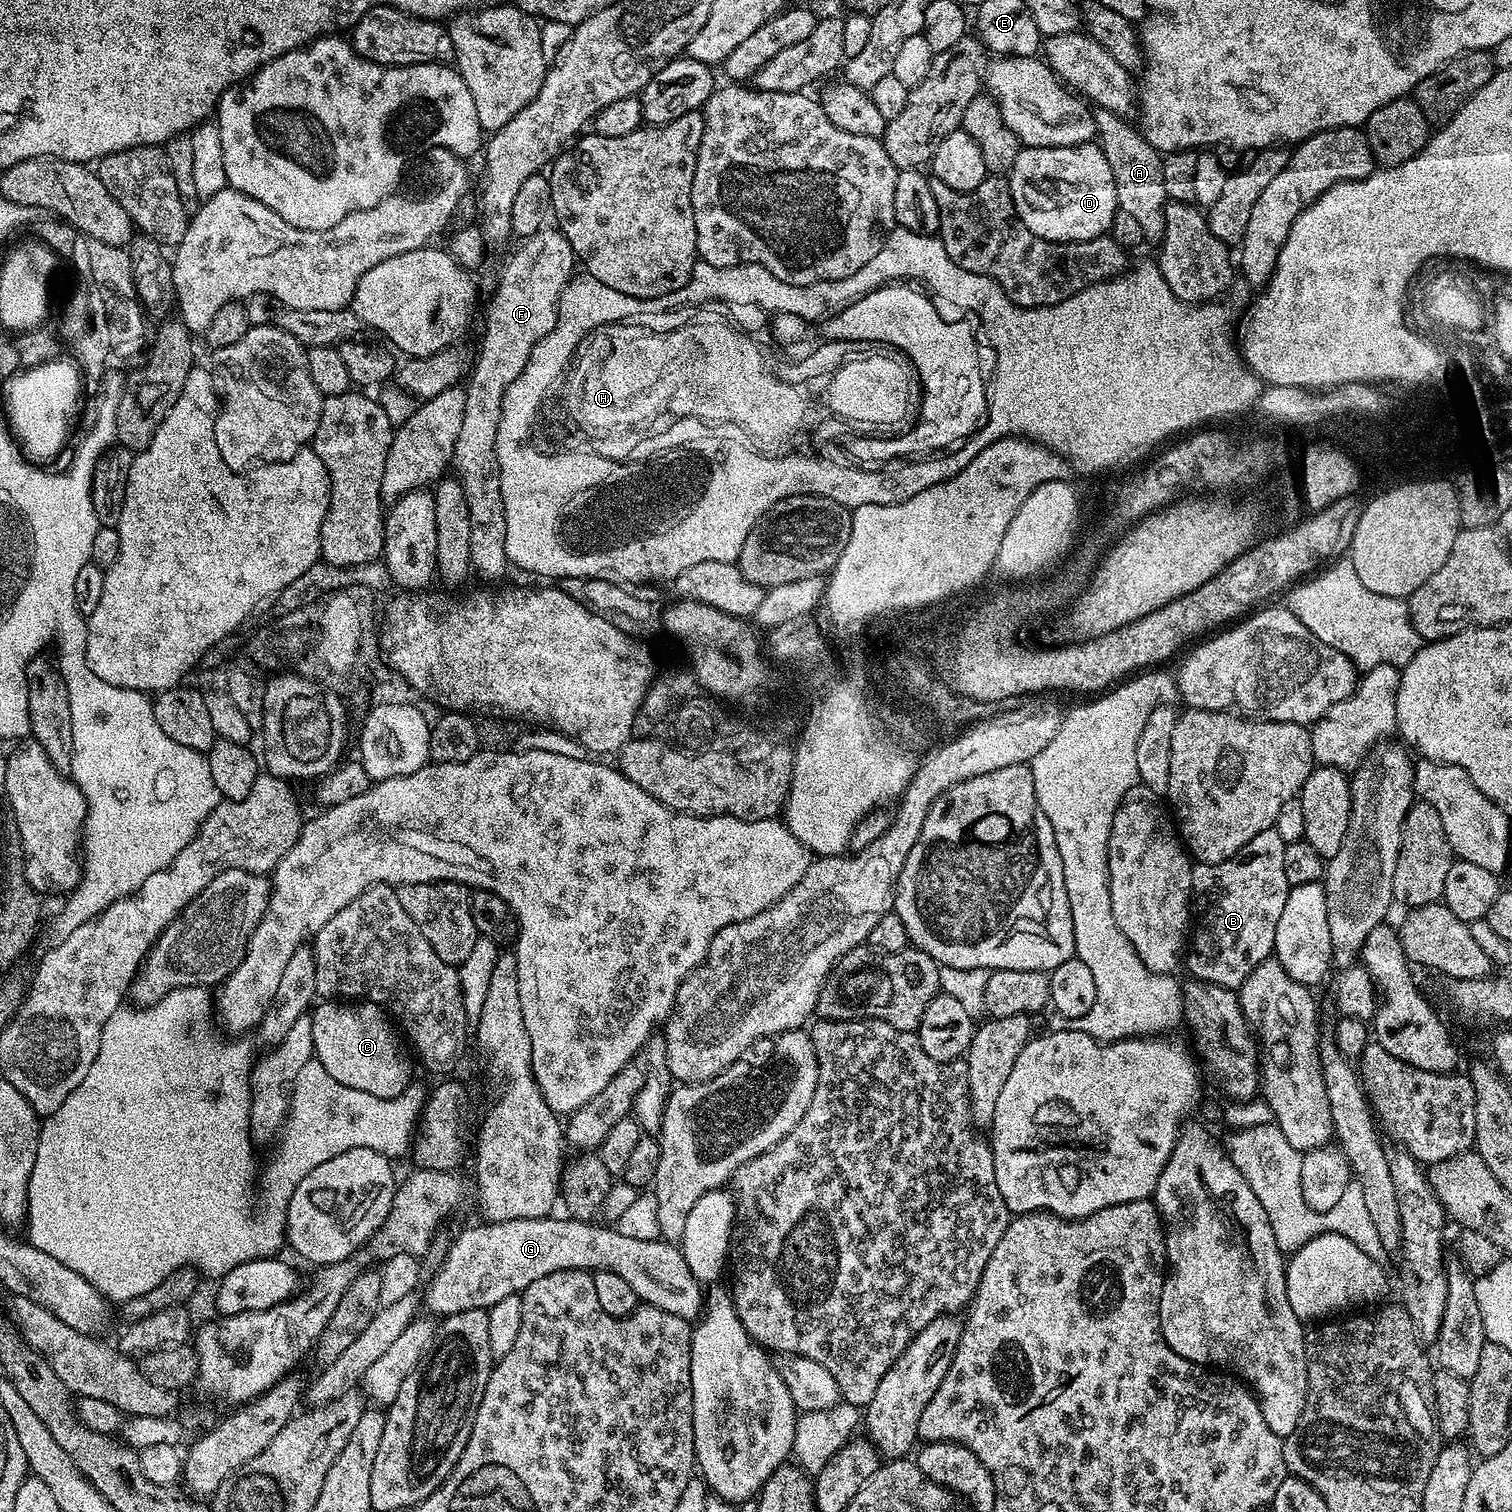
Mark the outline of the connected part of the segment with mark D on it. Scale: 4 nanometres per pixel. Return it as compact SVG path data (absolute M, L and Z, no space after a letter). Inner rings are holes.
M1089 142L1087 144L1077 144L1075 148L1029 148L1027 146L1019 149L1021 152L1015 153L1014 159L1011 161L1012 176L1010 175L1010 183L1012 185L1012 201L1016 207L1016 215L1019 220L1025 224L1030 231L1038 234L1047 240L1059 240L1067 242L1070 240L1089 240L1095 236L1105 235L1112 227L1112 220L1118 211L1116 203L1116 191L1114 190L1114 174L1110 170L1110 162L1106 162L1106 154L1099 146L1099 143Z

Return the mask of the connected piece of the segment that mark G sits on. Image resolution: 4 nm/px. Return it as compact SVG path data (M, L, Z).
M507 1220L506 1222L479 1222L473 1228L464 1228L456 1236L456 1241L448 1248L436 1277L428 1284L428 1293L423 1293L422 1300L436 1318L450 1314L458 1314L462 1310L475 1308L490 1309L494 1302L502 1302L507 1296L519 1296L538 1278L546 1278L546 1274L554 1274L558 1270L600 1269L618 1274L626 1280L630 1290L645 1304L653 1304L656 1308L666 1310L670 1314L678 1314L689 1322L695 1321L702 1312L702 1284L695 1280L692 1271L686 1266L683 1251L675 1243L658 1240L639 1240L626 1238L626 1234L618 1234L615 1227L601 1226L587 1220Z

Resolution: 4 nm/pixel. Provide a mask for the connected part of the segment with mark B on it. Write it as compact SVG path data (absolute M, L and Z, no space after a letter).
M1271 827L1262 830L1262 834L1254 834L1238 854L1222 862L1193 863L1196 932L1194 928L1190 936L1186 968L1188 964L1195 979L1236 990L1254 966L1273 955L1274 930L1278 930L1278 918L1282 918L1289 890L1286 869L1282 866L1284 845L1283 838Z

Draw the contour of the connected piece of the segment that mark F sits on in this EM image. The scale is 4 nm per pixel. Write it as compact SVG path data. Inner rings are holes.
M545 226L521 244L524 245L505 262L496 293L492 296L480 357L475 357L464 388L466 414L462 414L462 431L458 434L458 442L454 442L451 463L455 479L460 481L466 494L466 506L470 506L470 562L473 569L484 576L500 576L510 568L504 545L506 514L502 506L500 467L496 457L496 435L504 395L508 383L522 374L532 348L556 325L560 292L573 279L575 268L578 268L570 242L566 242L555 227Z

